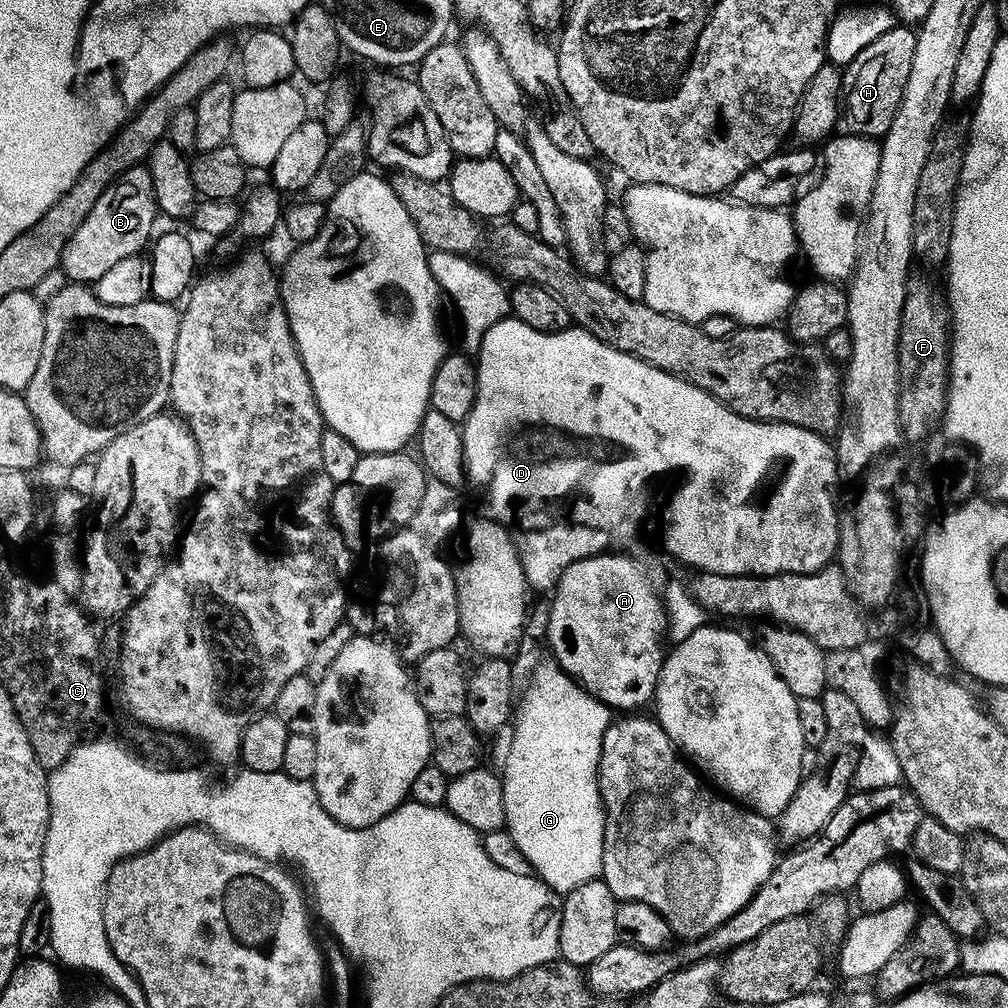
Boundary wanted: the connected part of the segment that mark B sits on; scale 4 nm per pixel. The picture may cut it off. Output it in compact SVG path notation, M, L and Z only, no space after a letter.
M131 171L123 172L106 190L102 190L102 196L94 202L86 218L82 218L78 230L74 230L74 234L66 242L59 271L65 272L69 281L91 285L100 280L106 270L137 255L141 251L140 247L149 243L153 235L152 223L158 217L155 194L149 186L128 188L132 184L132 175Z

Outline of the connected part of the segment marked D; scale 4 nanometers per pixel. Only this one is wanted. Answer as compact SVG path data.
M507 318L500 320L496 325L490 326L486 330L484 337L481 340L478 359L476 365L476 396L472 400L472 406L468 410L467 416L462 421L462 431L460 433L461 449L464 451L464 470L466 473L467 483L473 484L476 488L481 488L484 491L484 500L488 503L487 511L490 513L491 519L499 520L505 526L513 526L517 524L520 530L531 530L533 528L552 528L555 524L581 524L582 526L590 526L598 530L606 530L613 534L619 532L632 532L635 528L645 528L652 536L660 536L663 551L669 557L682 560L686 564L693 564L696 570L703 572L718 572L722 575L743 576L751 574L753 576L774 576L781 575L784 572L799 572L812 573L820 569L826 568L833 563L834 557L838 552L838 536L836 540L836 476L838 480L838 465L836 462L836 449L831 443L828 444L823 435L818 432L811 432L802 426L794 426L793 424L778 424L771 420L747 420L745 416L739 416L734 410L726 407L721 400L715 400L706 390L702 390L698 386L691 384L689 380L685 380L683 376L676 376L672 372L664 372L661 368L656 368L653 364L648 364L645 360L639 360L637 356L626 354L622 350L614 350L614 346L606 346L598 338L594 338L594 334L590 334L585 328L569 326L563 328L561 332L539 332L530 326L526 326L526 322L515 318Z

